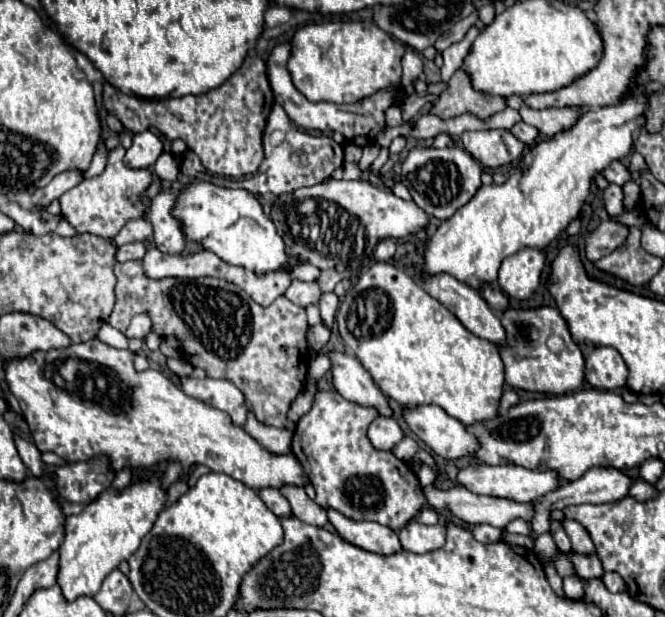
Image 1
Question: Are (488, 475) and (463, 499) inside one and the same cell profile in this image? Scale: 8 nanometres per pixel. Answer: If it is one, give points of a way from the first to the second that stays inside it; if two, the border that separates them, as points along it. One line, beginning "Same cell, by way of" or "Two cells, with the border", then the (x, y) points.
Two cells, with the border (461, 485), (465, 486), (470, 492), (474, 492), (474, 494), (497, 496), (515, 500), (516, 502), (535, 501)

